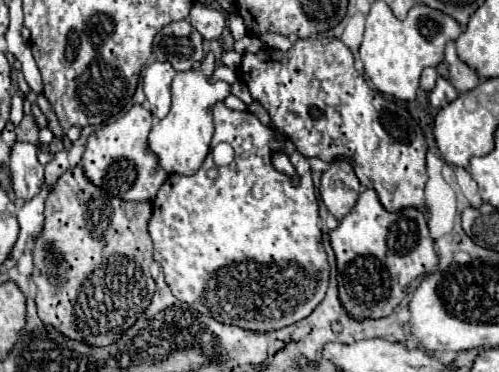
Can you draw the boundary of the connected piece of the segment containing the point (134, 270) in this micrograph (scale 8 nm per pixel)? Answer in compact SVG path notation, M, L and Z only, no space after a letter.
M76 165L72 169L68 169L64 175L58 177L58 181L54 183L48 199L46 199L46 209L44 209L44 227L42 233L38 235L36 243L34 243L34 271L32 271L32 281L36 285L36 307L38 307L38 317L44 323L50 323L52 327L58 327L58 331L62 331L64 335L70 335L72 339L84 339L88 345L110 345L114 343L114 339L118 339L130 325L134 325L134 321L142 315L142 311L146 311L146 307L150 305L150 299L154 295L156 283L150 275L150 265L152 265L152 239L148 235L148 221L152 215L152 207L150 201L122 201L118 197L108 195L104 189L96 187L84 173L82 165Z

